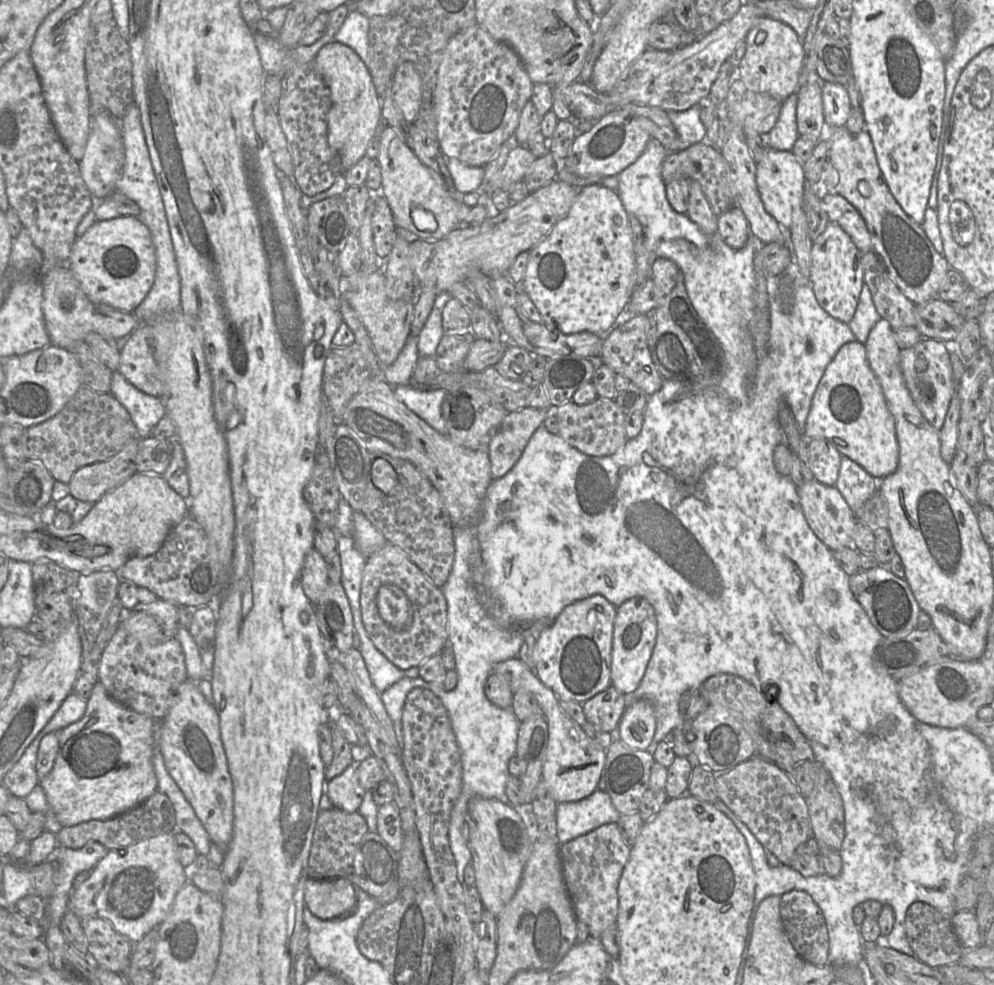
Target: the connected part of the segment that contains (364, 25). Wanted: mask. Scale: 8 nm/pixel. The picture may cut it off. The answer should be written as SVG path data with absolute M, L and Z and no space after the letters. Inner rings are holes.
M350 10L343 21L339 31L334 36L334 41L352 48L370 68L369 31L370 19L357 10Z

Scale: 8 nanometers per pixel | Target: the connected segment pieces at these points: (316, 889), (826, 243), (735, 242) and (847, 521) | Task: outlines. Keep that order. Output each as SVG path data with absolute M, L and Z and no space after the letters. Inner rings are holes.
M344 878L308 879L304 887L304 902L321 920L339 918L355 908L355 888Z
M836 223L827 224L824 232L813 241L809 282L819 305L833 318L849 323L855 314L864 285L862 252L851 237Z
M733 206L717 217L718 232L733 249L743 248L749 238L749 224L743 211Z
M812 479L797 487L797 492L807 523L830 550L853 546L856 516L835 486L827 486Z

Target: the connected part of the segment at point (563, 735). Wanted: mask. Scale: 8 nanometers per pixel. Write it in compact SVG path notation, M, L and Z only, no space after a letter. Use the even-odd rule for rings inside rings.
M517 657L502 661L495 665L493 672L502 676L509 684L512 694L516 692L528 692L534 696L542 709L544 719L548 726L548 743L542 768L542 781L550 791L552 798L557 803L576 802L590 796L596 789L602 776L606 760L606 750L593 742L584 732L583 728L574 722L560 707L557 695L530 671Z

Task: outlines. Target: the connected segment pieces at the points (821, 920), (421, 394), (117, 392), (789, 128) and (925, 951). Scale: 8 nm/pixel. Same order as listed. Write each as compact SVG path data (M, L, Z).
M790 890L782 894L780 916L784 930L798 955L812 964L826 965L829 951L828 930L823 913L812 897L803 890Z
M409 383L394 387L394 395L437 432L448 435L442 412L442 403L448 395L444 389L420 390L415 384Z
M112 371L110 393L126 408L137 429L137 437L145 438L150 435L154 426L167 412L163 399L140 391L131 384L120 372Z
M792 94L783 101L776 124L765 136L767 147L778 151L792 151L799 137L796 109L797 95Z
M926 902L912 903L905 916L906 937L915 957L931 967L940 967L959 962L963 947L954 932L951 919L945 918L935 907Z

